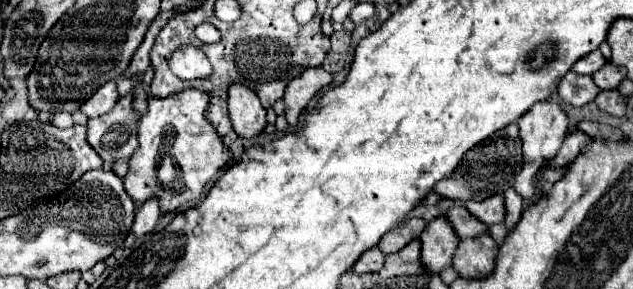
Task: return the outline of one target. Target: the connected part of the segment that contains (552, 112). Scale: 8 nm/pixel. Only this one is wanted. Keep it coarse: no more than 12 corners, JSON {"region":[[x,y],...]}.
{"region":[[537,102],[519,118],[523,170],[517,194],[533,198],[535,174],[565,140],[561,104]]}

